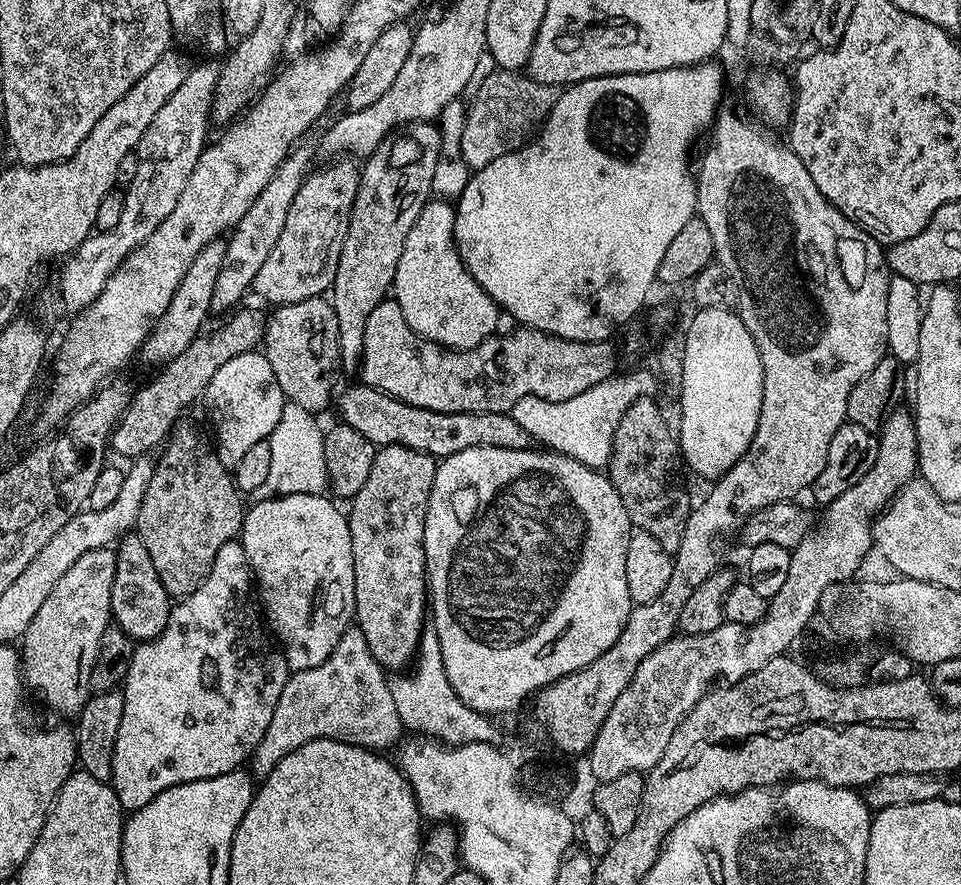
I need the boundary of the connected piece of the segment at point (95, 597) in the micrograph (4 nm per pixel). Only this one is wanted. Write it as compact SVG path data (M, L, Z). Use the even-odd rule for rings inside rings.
M111 547L86 550L86 554L82 554L82 558L78 558L78 562L74 562L58 582L54 582L54 590L50 590L46 602L42 602L38 614L34 614L34 622L30 622L19 645L22 680L27 691L33 692L46 707L57 708L64 716L75 717L90 695L94 658L98 654L102 634L112 620L110 594L114 590L115 565L116 554Z

